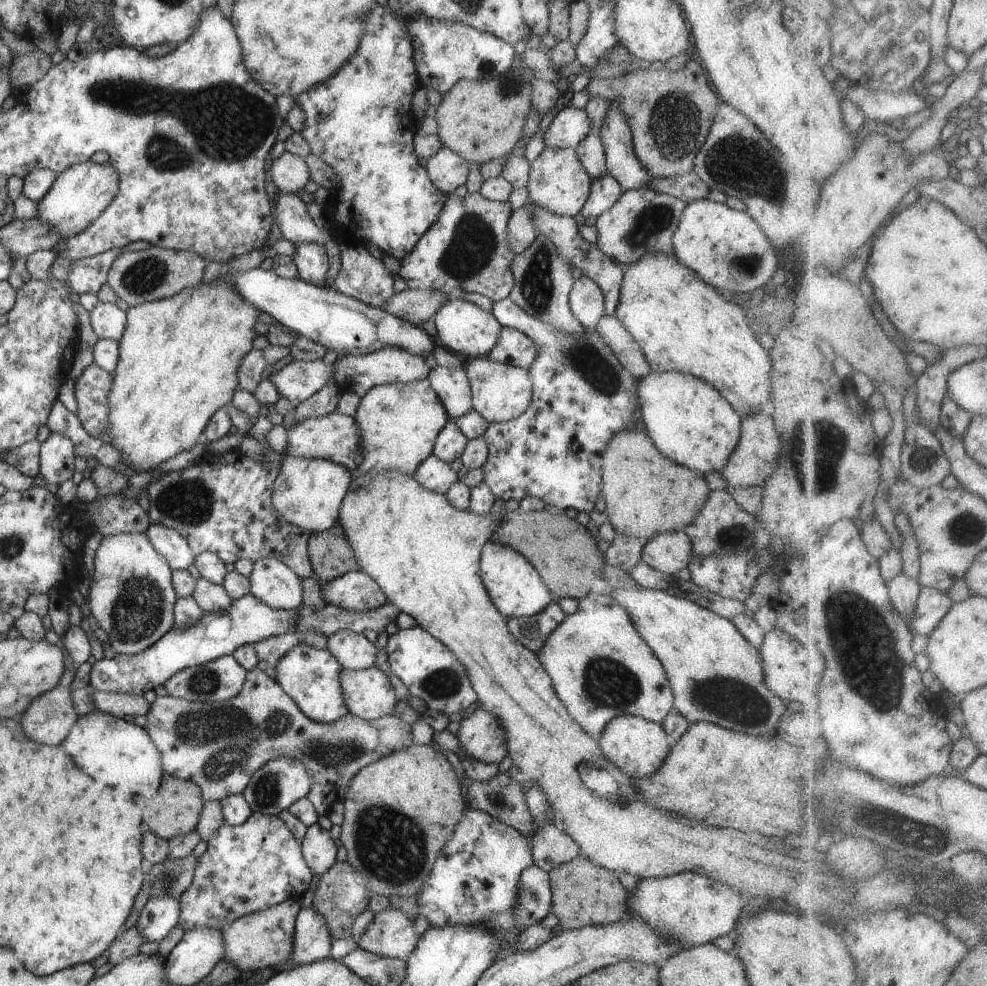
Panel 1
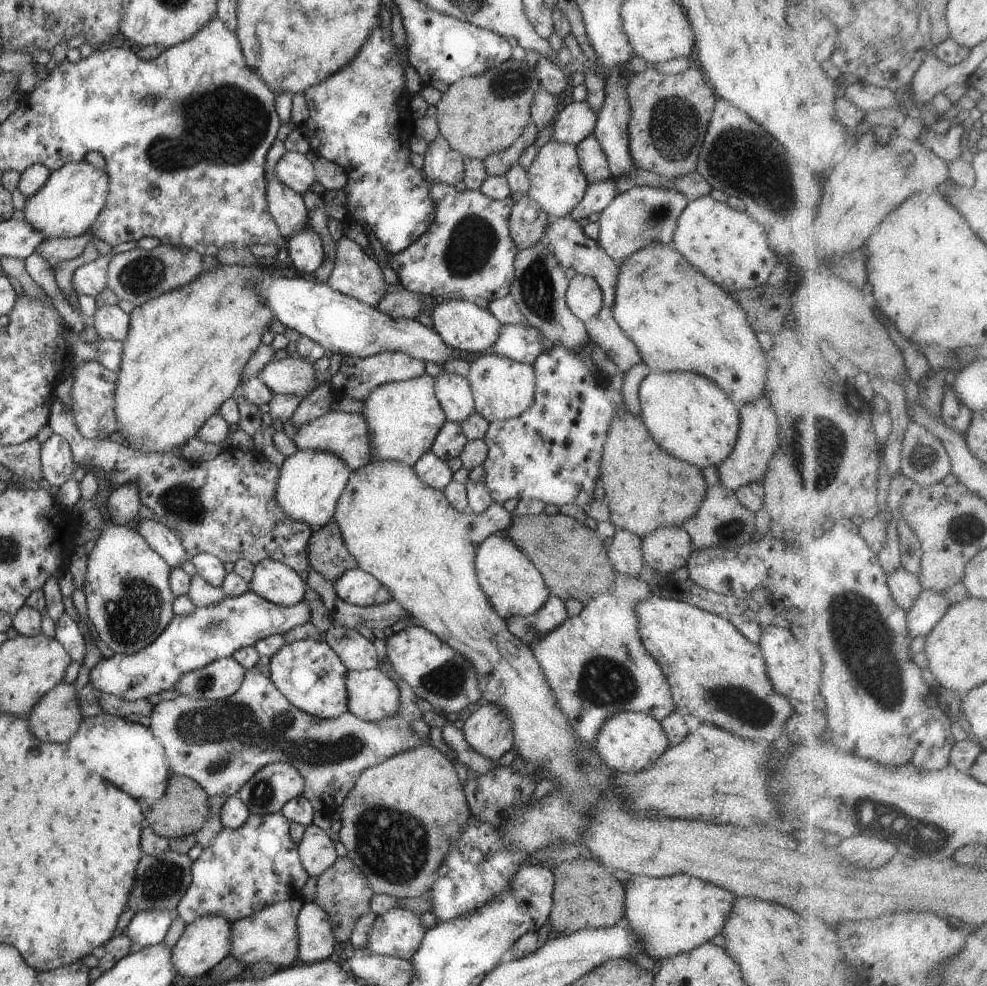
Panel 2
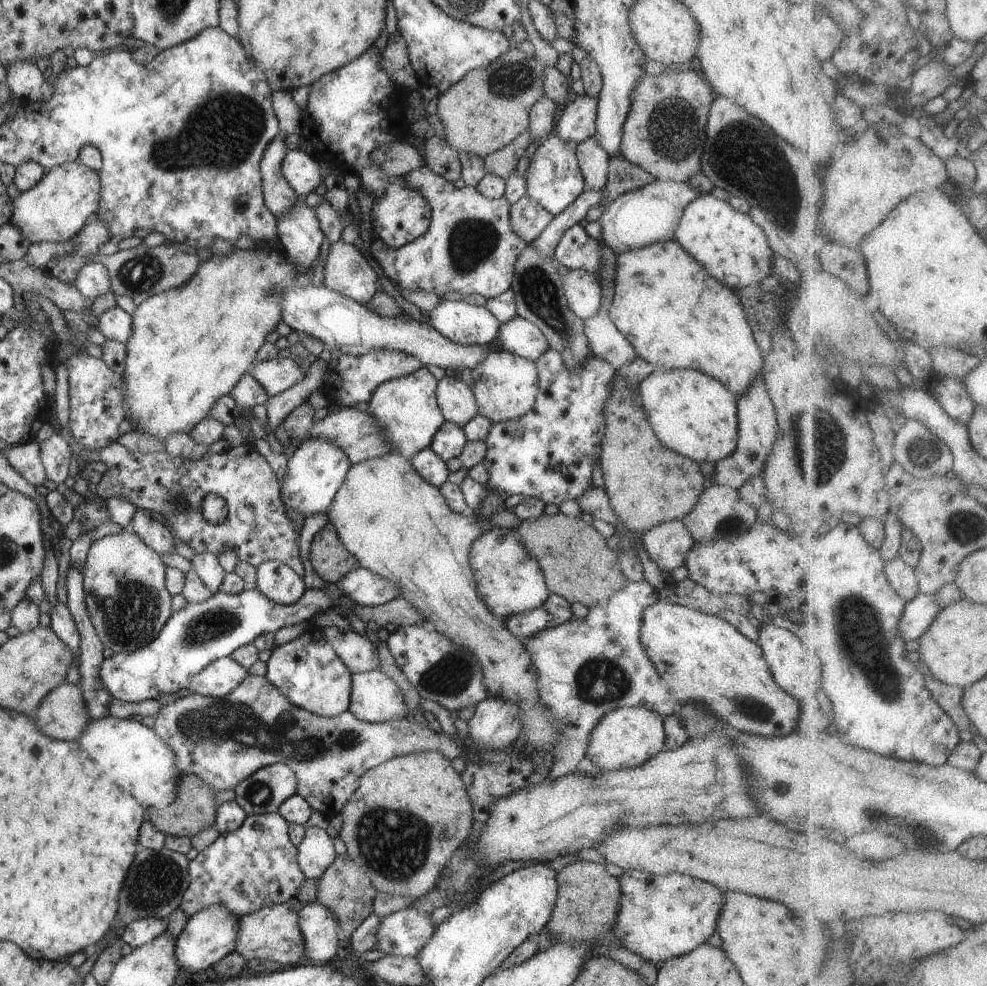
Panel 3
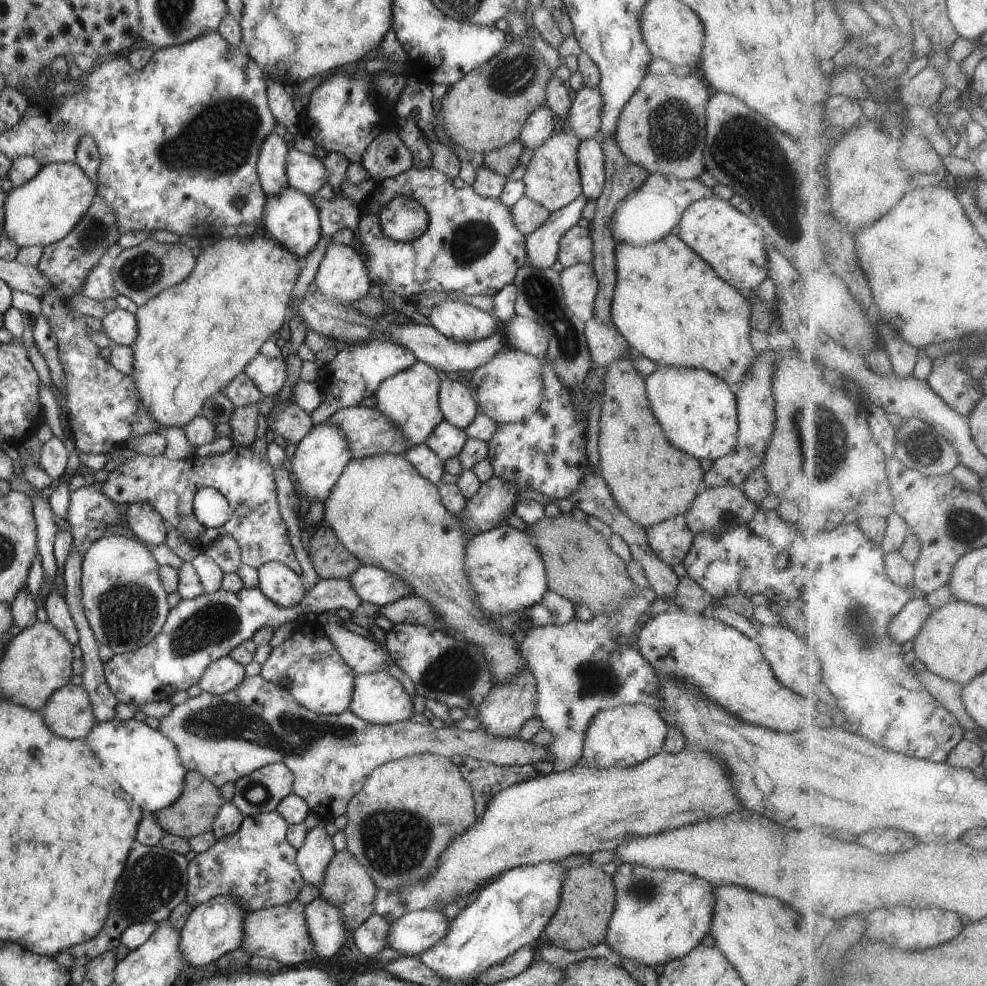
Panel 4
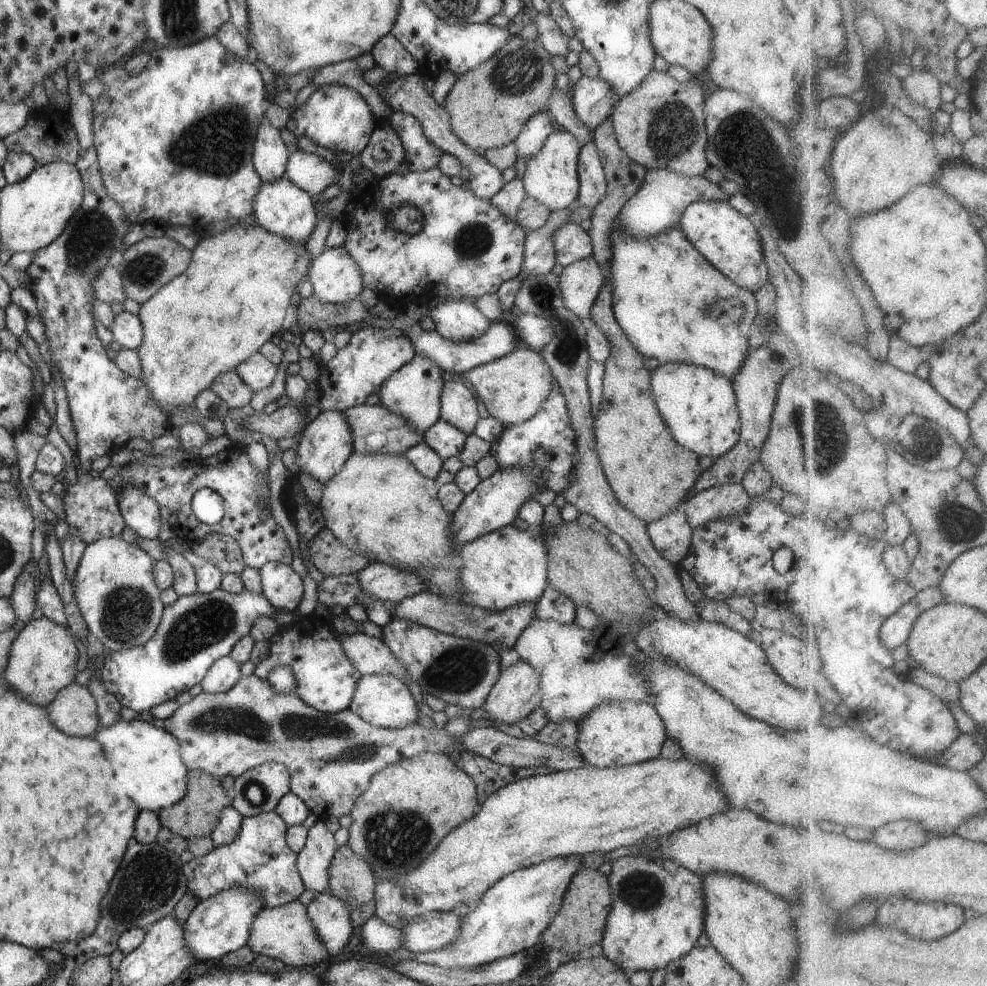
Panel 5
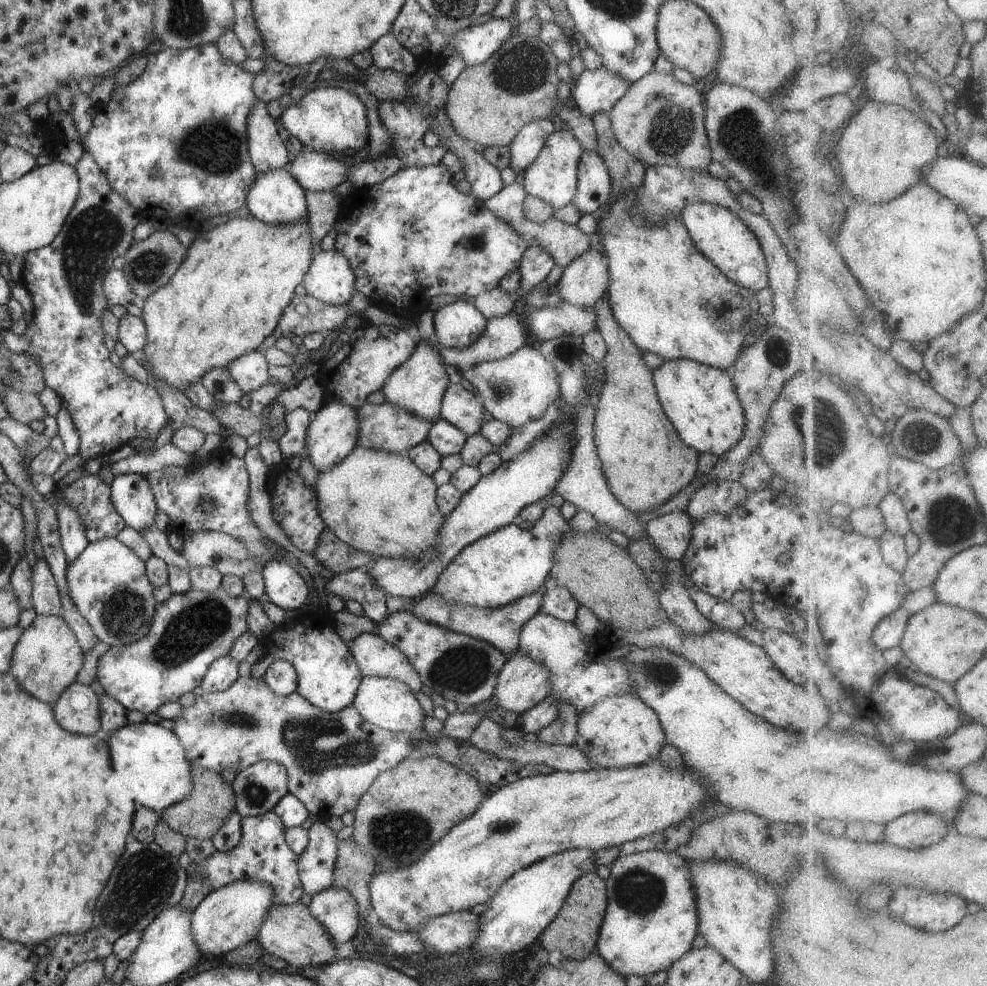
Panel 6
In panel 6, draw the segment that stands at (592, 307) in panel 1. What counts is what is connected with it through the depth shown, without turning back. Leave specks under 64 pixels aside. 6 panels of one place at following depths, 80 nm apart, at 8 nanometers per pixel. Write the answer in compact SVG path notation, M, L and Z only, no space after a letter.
M593 244L564 267L555 287L562 300L577 307L592 307L606 296L609 284L607 262Z

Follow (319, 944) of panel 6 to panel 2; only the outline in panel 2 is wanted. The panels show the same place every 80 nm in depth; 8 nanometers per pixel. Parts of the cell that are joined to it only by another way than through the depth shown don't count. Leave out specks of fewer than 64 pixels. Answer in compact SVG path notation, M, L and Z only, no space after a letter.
M299 896L287 901L271 904L250 916L231 924L231 954L238 957L245 966L254 963L272 963L285 969L300 963L298 954L297 914L302 908Z

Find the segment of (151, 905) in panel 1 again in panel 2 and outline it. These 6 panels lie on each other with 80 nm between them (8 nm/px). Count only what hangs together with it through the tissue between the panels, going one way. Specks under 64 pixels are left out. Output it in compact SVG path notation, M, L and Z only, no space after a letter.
M144 911L136 913L126 926L125 935L140 946L155 945L164 940L172 915L169 911Z

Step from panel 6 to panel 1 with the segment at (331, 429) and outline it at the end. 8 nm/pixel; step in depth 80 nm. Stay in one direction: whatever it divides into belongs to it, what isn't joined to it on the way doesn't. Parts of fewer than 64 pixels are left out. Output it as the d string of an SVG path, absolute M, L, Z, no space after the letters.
M286 456L273 484L272 500L284 521L310 534L328 530L336 521L353 474L345 466L323 458Z

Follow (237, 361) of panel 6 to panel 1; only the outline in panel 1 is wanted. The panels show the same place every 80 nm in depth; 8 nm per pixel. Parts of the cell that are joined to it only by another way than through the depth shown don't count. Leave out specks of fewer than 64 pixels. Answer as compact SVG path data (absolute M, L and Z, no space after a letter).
M322 359L315 361L294 360L278 371L272 371L268 380L292 404L306 400L320 390L332 374L332 365L325 364Z

